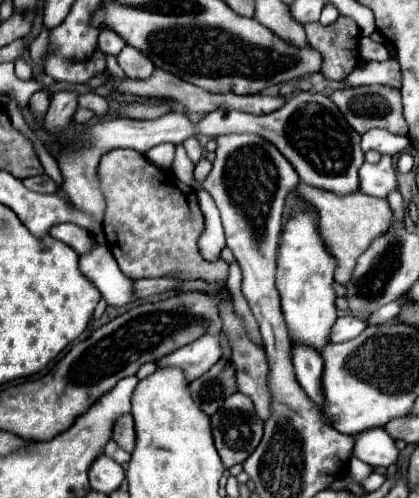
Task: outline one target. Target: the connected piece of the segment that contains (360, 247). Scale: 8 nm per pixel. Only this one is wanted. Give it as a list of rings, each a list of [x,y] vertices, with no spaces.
[[[296,185],[296,195],[312,205],[318,213],[318,227],[322,233],[322,241],[326,241],[326,249],[330,249],[330,255],[336,259],[336,271],[334,279],[342,285],[346,285],[352,277],[356,259],[368,249],[368,245],[374,241],[374,237],[382,235],[392,225],[392,213],[388,207],[388,201],[382,201],[380,197],[370,197],[362,191],[348,193],[348,197],[338,197],[334,193],[326,193],[324,189],[310,187],[310,185]]]

